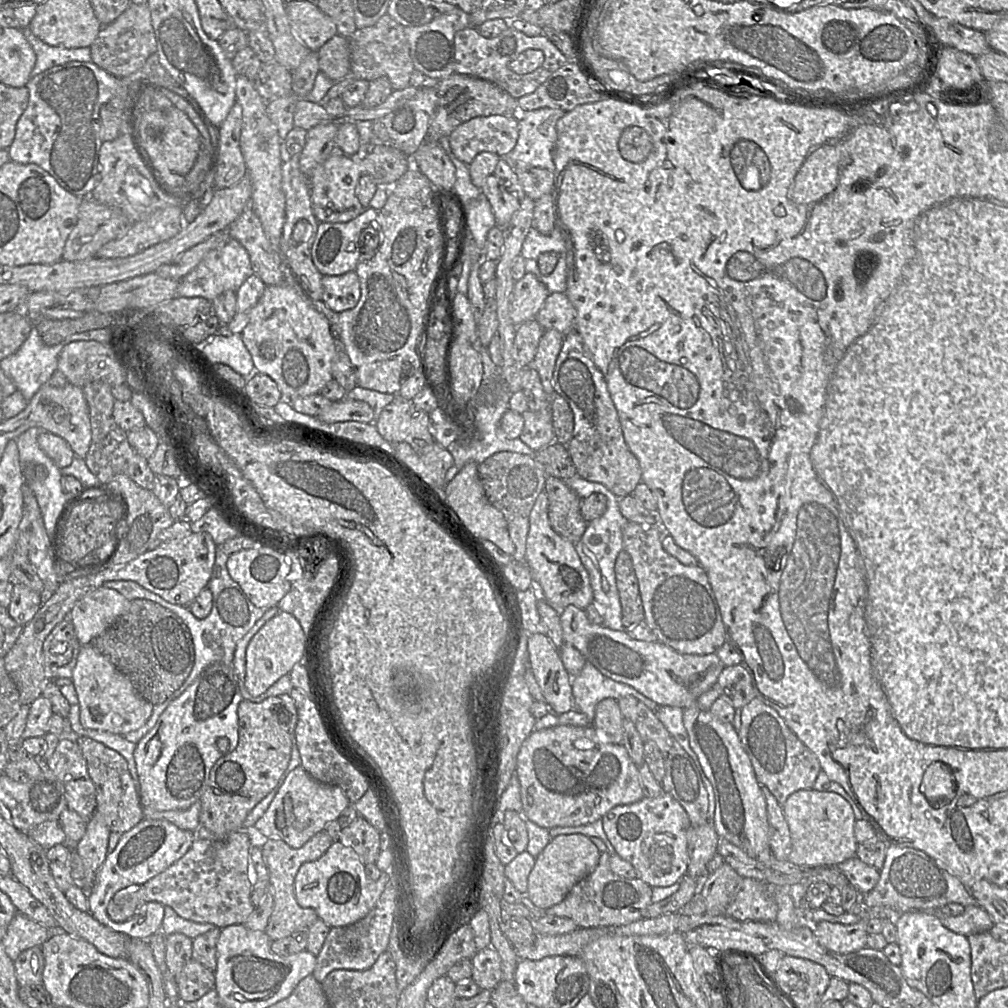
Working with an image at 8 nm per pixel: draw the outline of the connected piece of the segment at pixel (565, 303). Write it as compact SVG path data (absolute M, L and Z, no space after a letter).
M549 293L536 320L543 330L555 329L565 336L575 329L575 308L566 293Z

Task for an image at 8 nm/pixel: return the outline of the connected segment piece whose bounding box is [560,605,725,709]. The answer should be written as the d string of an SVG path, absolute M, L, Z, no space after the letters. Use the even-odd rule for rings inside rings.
M566 606L560 614L563 641L573 645L604 676L627 684L655 701L659 706L686 708L718 681L725 667L716 653L682 654L659 642L631 638L626 630L612 630L591 623L585 609Z

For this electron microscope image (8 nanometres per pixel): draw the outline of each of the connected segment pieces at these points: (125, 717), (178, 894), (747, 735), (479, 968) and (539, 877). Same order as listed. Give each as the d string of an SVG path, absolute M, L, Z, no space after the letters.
M91 644L81 645L71 679L84 728L124 735L139 729L151 716L154 705L141 697L131 681Z
M239 830L236 831L230 835L228 835L225 838L222 839L201 839L198 837L195 837L192 845L188 849L188 851L181 857L179 858L176 862L174 862L172 865L170 865L168 868L166 868L164 871L161 873L157 874L150 880L148 880L146 883L140 885L140 886L132 886L131 889L135 890L133 892L127 893L128 889L123 889L118 891L111 901L109 902L107 906L107 915L108 917L114 921L114 922L126 922L132 918L132 916L135 913L135 910L139 907L142 908L143 906L147 905L148 902L158 902L162 904L163 906L168 906L172 908L180 917L190 920L193 922L197 923L210 923L213 924L216 928L223 929L227 926L230 925L235 925L235 924L244 924L250 914L253 912L254 907L251 903L251 890L252 890L252 885L253 881L251 878L251 872L250 872L250 858L249 858L249 848L251 845L251 833L252 831L246 831L246 830Z
M759 698L741 708L741 727L738 736L753 766L757 781L776 797L782 806L788 797L801 789L811 789L822 771L817 756L792 732L778 712Z
M492 946L478 951L471 961L471 978L481 990L493 990L502 981L501 958Z
M576 833L552 838L536 857L535 865L528 877L527 897L541 909L548 909L560 903L575 884L593 872L600 854L597 846L586 835Z

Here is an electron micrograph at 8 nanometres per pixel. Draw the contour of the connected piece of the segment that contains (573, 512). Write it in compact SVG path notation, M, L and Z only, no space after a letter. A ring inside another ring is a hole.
M547 476L544 487L548 496L548 518L553 530L576 544L587 527L580 507L582 499L557 477Z

